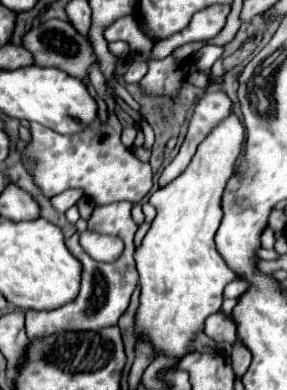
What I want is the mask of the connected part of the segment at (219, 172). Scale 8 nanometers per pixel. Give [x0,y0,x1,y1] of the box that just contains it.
[135,109,245,361]

